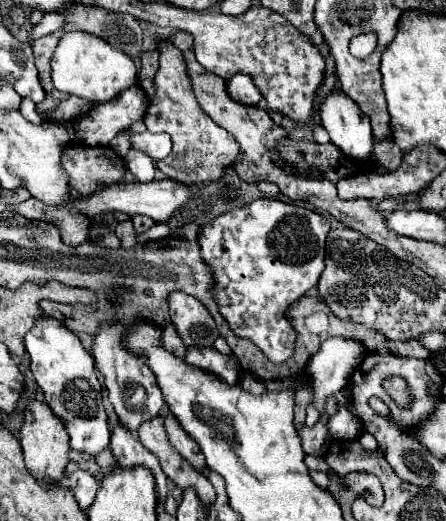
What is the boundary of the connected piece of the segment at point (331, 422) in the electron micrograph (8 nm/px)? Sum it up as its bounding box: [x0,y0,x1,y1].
[327,406,362,441]

